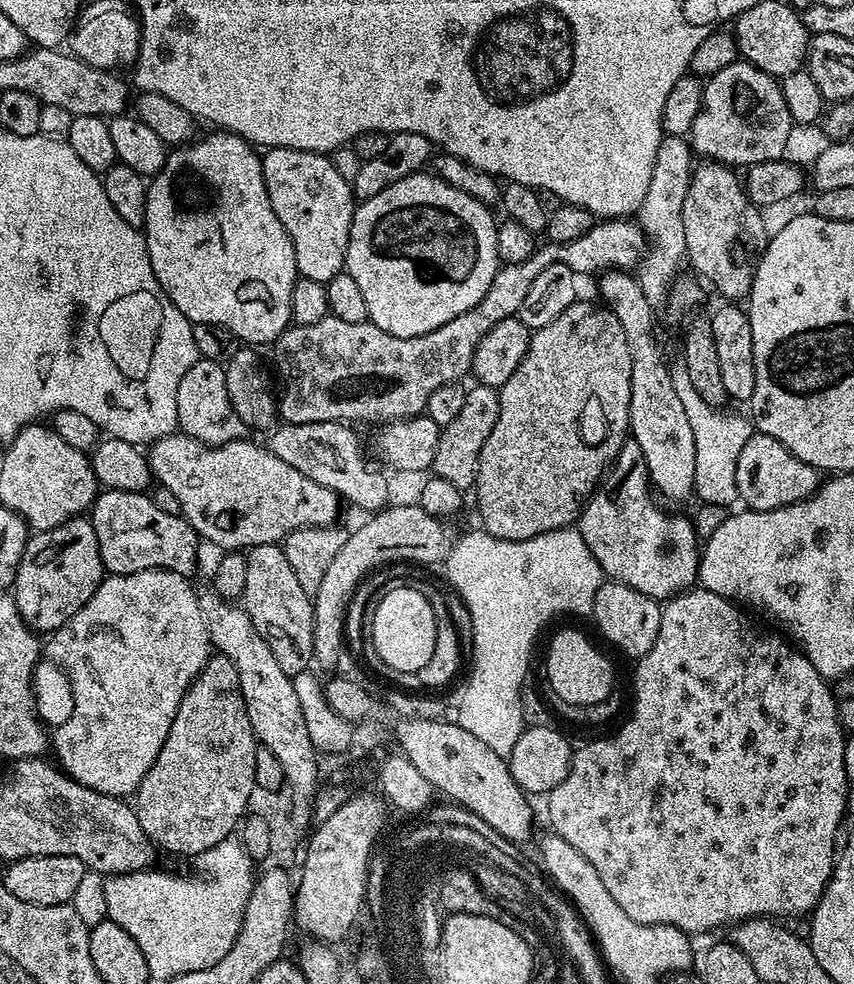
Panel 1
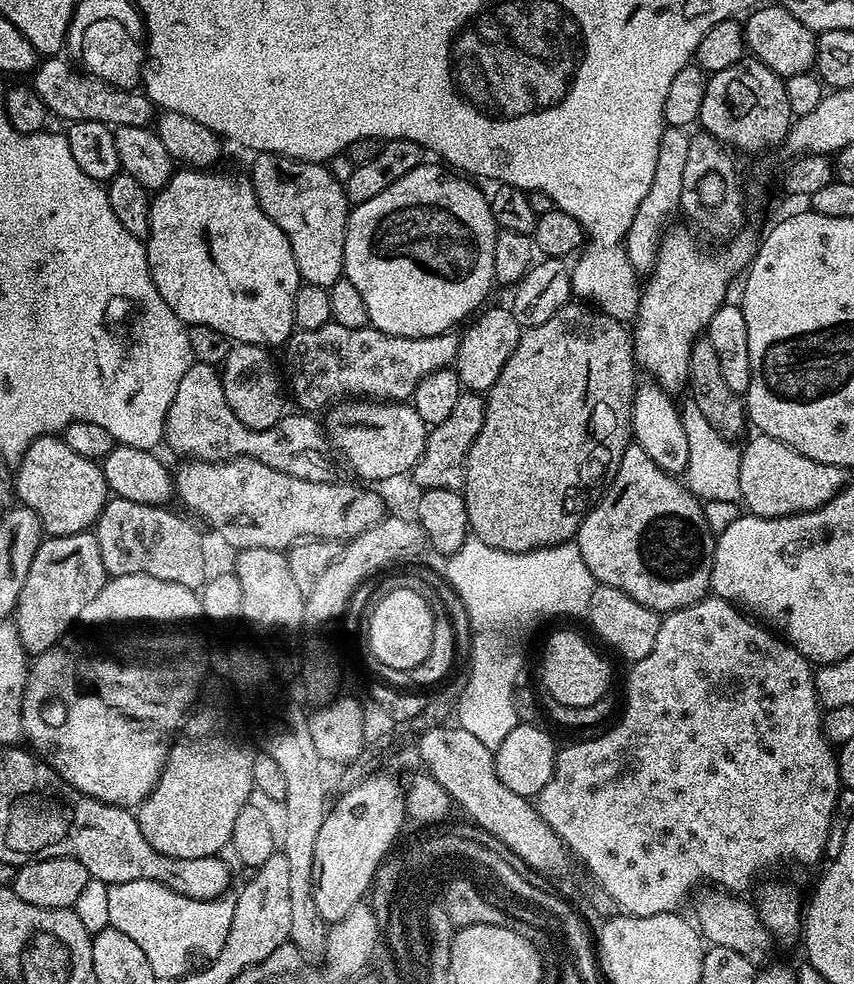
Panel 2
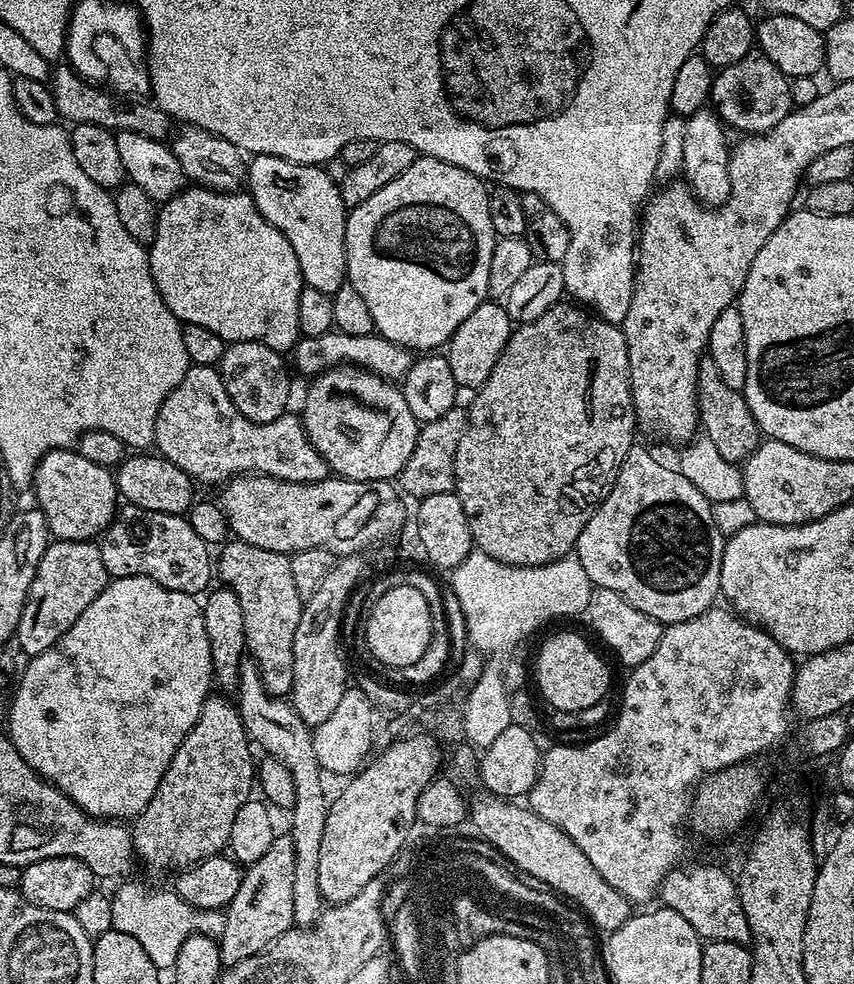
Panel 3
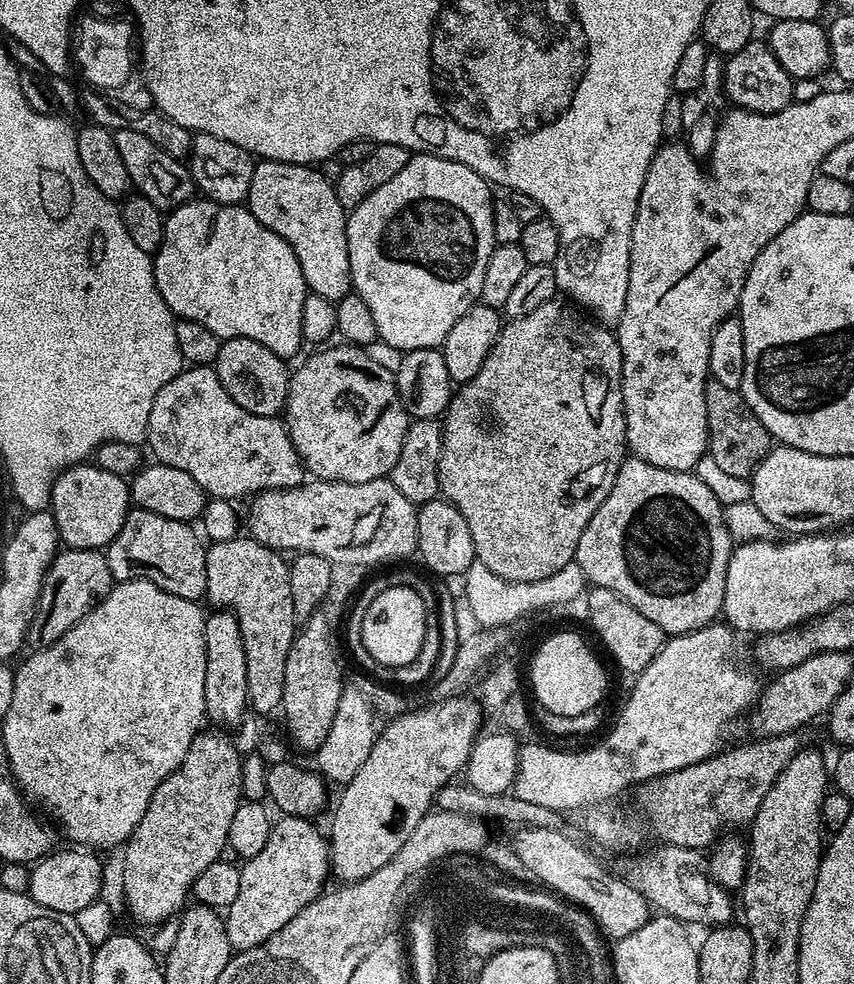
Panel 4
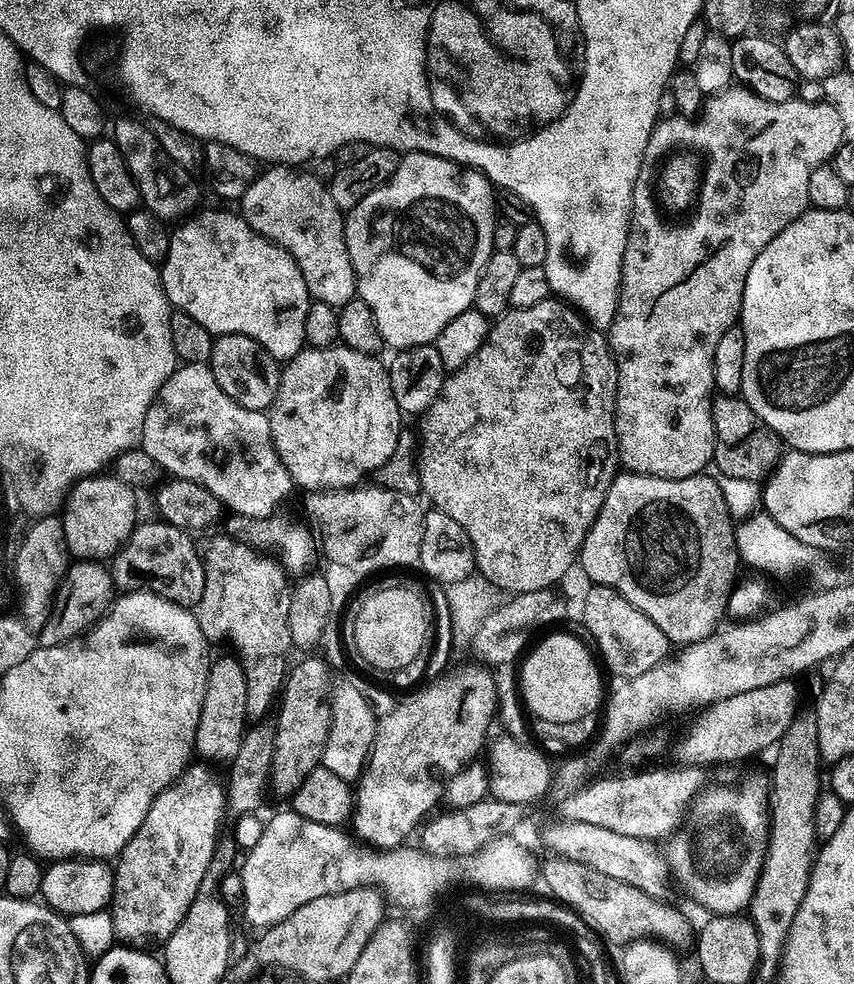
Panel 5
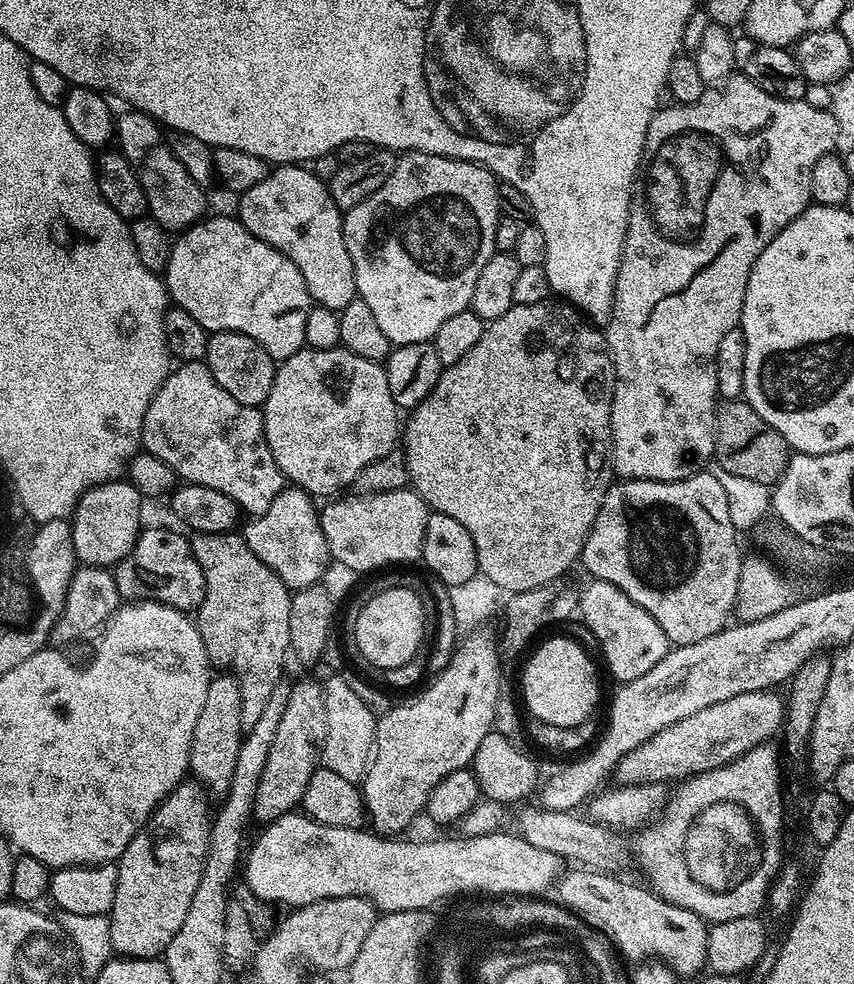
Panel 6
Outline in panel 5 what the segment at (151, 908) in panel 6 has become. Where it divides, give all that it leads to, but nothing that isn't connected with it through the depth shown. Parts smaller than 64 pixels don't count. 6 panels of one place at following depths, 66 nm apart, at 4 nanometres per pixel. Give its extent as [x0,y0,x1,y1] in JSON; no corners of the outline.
[110,762,226,945]

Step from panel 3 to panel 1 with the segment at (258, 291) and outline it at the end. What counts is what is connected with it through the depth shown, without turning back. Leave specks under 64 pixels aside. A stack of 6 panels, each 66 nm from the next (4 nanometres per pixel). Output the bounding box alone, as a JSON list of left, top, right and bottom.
[142,130,298,346]

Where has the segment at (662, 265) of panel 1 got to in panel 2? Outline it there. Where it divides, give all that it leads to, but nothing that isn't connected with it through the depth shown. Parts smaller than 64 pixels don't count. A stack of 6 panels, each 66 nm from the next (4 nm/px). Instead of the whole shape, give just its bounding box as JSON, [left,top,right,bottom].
[625,126,691,273]

